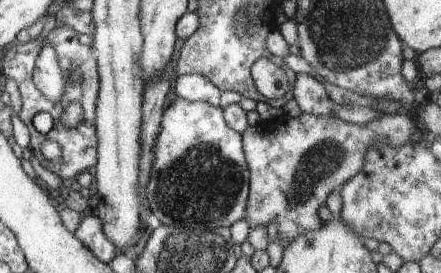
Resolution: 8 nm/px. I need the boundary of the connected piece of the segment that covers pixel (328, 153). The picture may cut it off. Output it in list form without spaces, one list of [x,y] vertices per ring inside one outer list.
[[[302,113],[295,118],[288,116],[279,117],[270,122],[259,122],[255,126],[247,127],[243,131],[243,151],[251,171],[249,179],[249,201],[245,207],[245,221],[251,229],[255,227],[268,227],[271,223],[277,225],[277,237],[281,239],[283,249],[296,240],[305,231],[317,231],[323,220],[319,221],[317,209],[327,203],[327,195],[331,191],[339,191],[347,181],[361,173],[367,163],[369,149],[373,149],[375,141],[387,141],[389,147],[399,149],[405,145],[419,131],[415,125],[417,119],[405,113],[384,114],[380,118],[371,119],[367,123],[355,124],[346,122],[337,117],[317,117]]]

